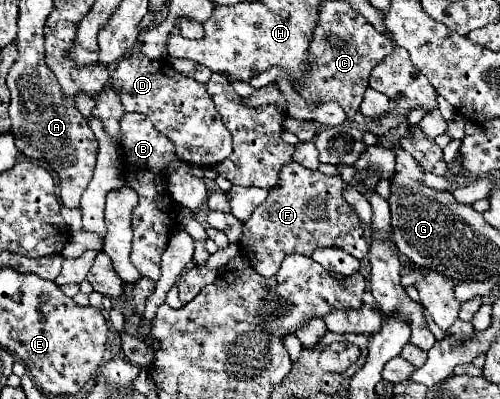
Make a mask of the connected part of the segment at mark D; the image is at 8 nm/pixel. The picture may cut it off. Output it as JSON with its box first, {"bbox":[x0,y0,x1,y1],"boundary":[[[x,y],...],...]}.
{"bbox":[110,51,232,169],"boundary":[[[134,51],[124,57],[124,61],[120,61],[112,71],[110,87],[114,93],[118,93],[120,103],[126,111],[144,113],[154,123],[154,127],[164,133],[174,145],[184,147],[180,155],[184,163],[210,169],[230,157],[232,135],[222,123],[222,117],[216,111],[206,85],[176,73],[166,59],[150,61],[140,51]]]}

